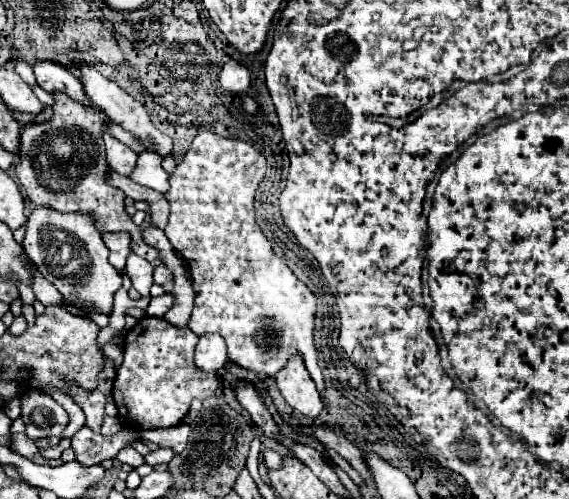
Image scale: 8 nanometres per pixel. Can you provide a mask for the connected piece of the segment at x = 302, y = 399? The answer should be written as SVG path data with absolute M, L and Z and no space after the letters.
M293 357L289 365L275 375L275 381L281 395L295 411L309 419L319 417L323 403L315 389L315 381L311 381L301 357Z

